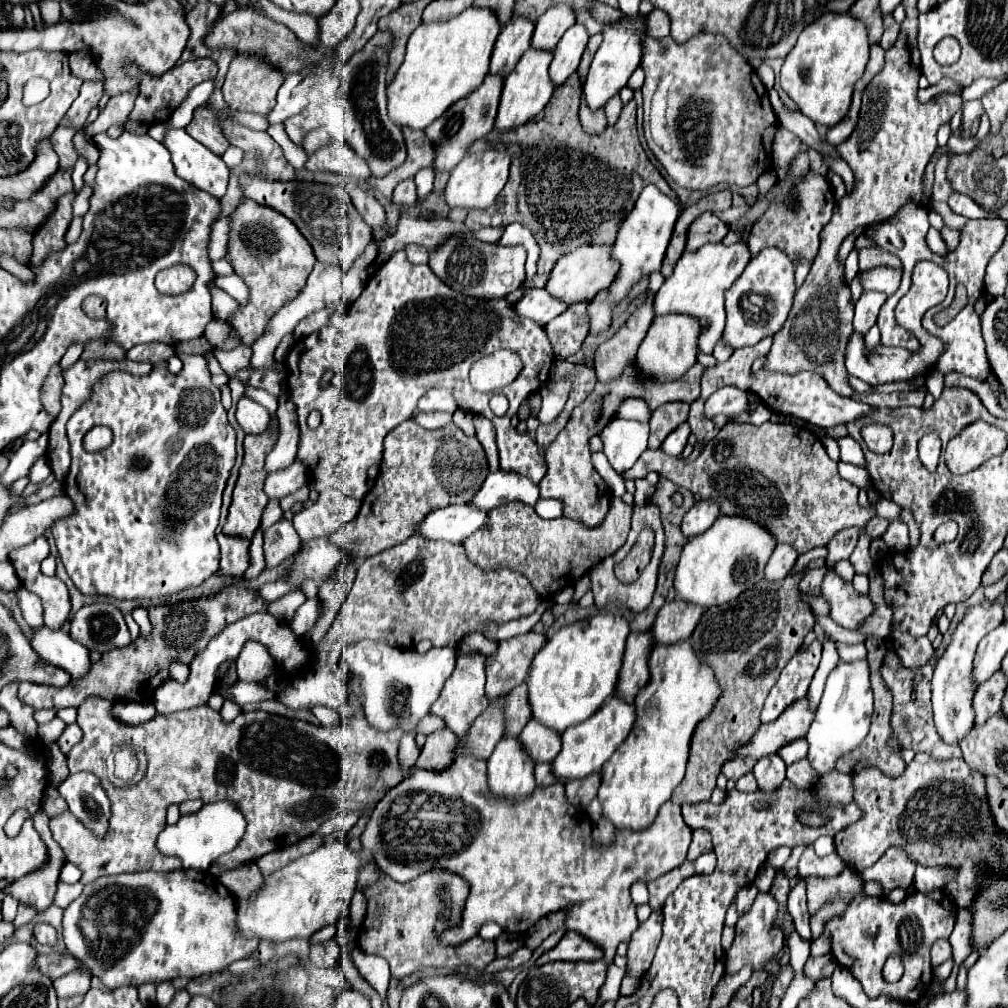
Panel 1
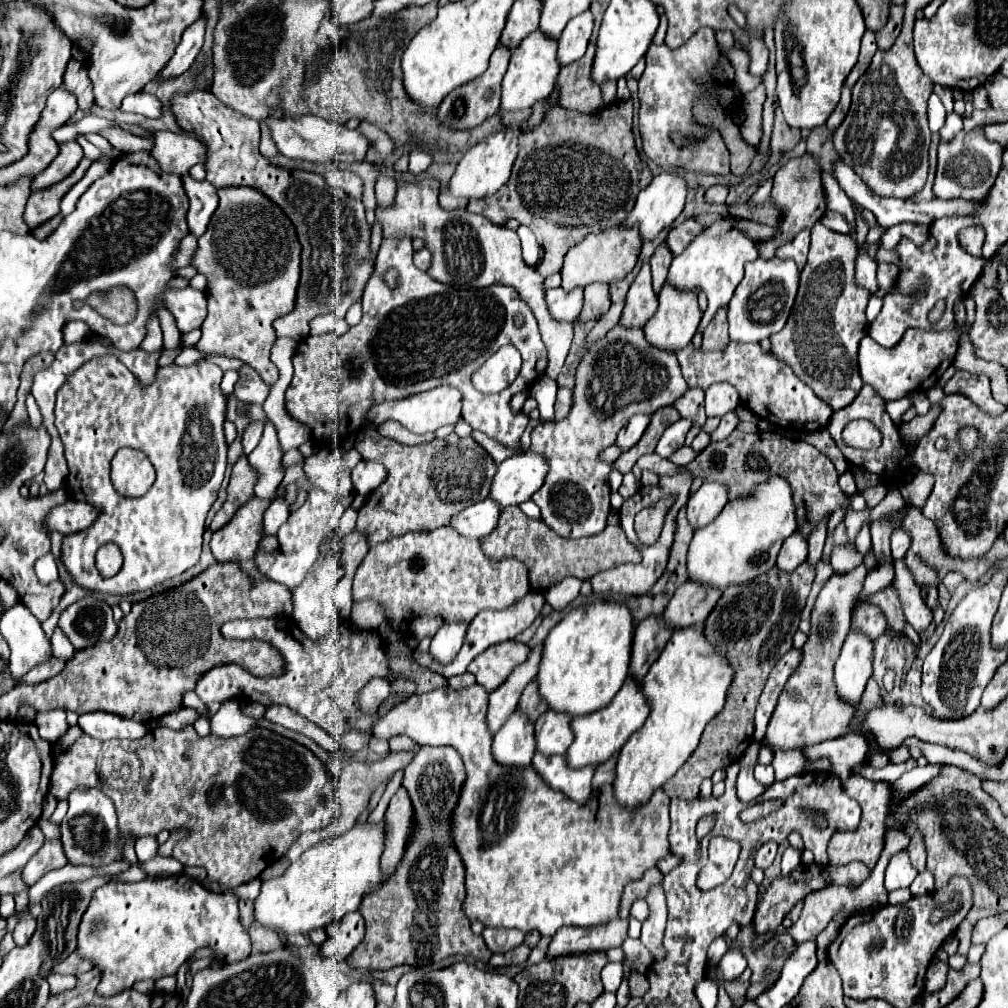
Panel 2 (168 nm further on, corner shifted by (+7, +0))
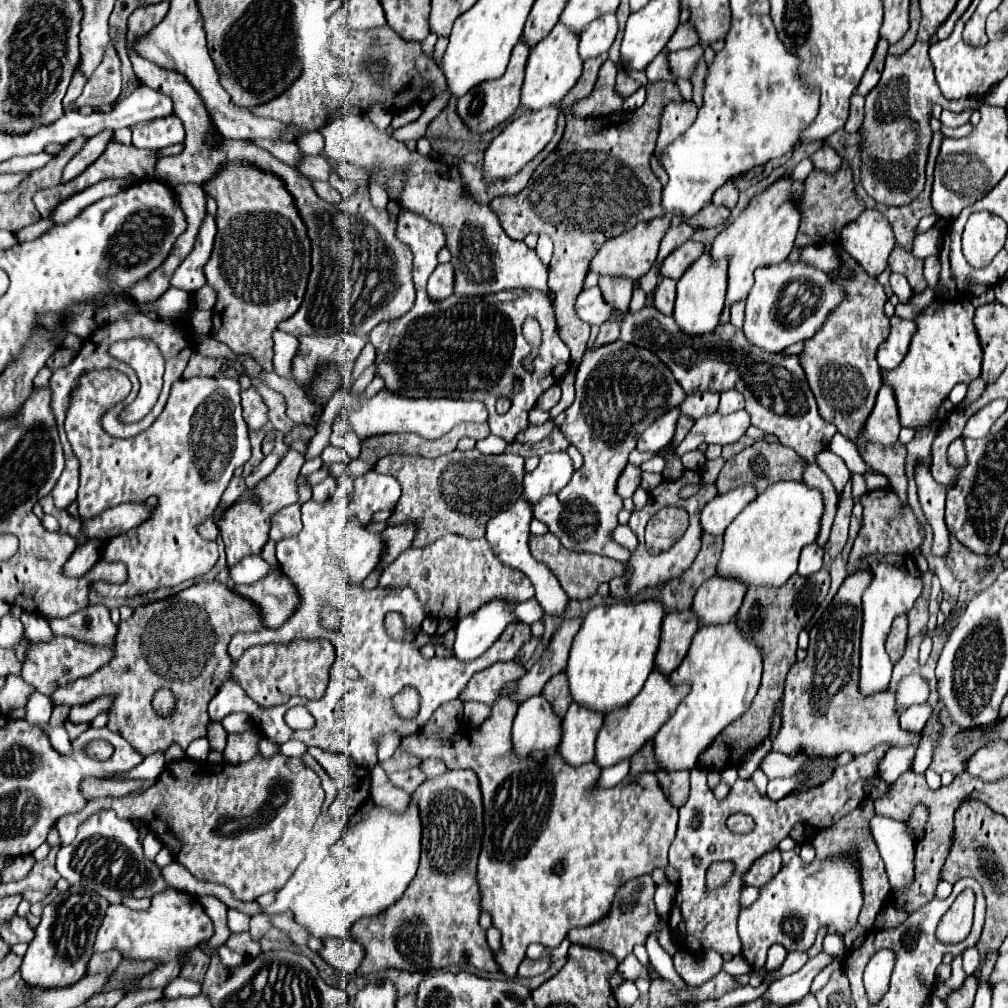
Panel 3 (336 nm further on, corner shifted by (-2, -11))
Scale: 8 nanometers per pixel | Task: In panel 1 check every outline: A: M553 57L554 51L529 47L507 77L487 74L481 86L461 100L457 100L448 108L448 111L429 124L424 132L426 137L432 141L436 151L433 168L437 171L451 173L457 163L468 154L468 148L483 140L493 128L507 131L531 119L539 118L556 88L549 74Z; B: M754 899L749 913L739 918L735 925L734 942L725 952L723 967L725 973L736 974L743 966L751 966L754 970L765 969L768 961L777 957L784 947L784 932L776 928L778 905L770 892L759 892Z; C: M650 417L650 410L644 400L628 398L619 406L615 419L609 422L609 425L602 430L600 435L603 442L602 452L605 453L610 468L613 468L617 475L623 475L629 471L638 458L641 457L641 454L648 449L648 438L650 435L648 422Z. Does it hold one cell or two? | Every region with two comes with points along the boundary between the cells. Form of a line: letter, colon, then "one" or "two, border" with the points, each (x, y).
A: two, border (505, 77), (493, 123), (494, 127)
B: one
C: two, border (616, 417), (620, 416), (647, 422)

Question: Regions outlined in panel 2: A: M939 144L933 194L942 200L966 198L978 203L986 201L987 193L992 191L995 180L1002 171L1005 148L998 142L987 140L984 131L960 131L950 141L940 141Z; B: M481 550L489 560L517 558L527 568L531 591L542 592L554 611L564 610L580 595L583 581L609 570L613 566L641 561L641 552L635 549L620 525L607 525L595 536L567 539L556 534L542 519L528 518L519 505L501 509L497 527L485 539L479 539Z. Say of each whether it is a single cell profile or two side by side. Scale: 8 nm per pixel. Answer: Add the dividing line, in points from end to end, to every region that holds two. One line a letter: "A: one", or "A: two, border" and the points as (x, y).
A: one
B: two, border (583, 580), (569, 575), (554, 582), (542, 592)

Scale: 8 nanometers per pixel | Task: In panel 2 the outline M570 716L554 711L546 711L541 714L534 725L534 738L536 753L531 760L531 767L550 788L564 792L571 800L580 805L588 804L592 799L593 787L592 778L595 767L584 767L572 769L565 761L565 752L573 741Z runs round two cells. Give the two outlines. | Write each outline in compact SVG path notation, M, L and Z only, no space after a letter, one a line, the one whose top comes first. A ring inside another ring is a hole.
M554 711L541 714L534 725L536 750L544 756L565 755L573 741L570 716Z
M536 751L531 767L550 788L564 792L580 805L592 799L592 778L595 767L572 769L565 761L565 755L544 756Z

